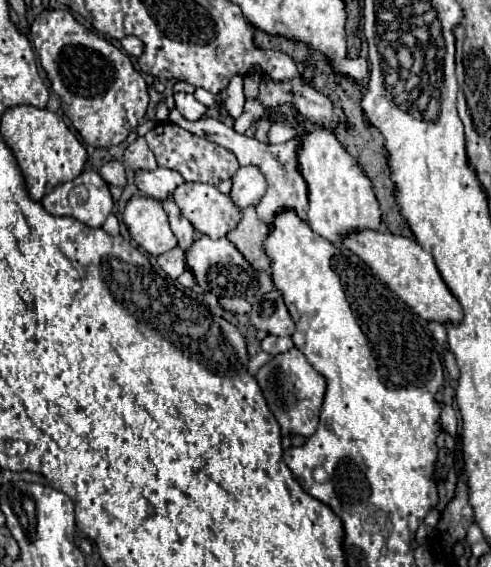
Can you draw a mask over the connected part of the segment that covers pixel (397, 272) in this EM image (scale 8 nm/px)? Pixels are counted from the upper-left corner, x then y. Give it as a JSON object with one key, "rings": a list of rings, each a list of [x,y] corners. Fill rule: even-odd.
{"rings":[[[355,229],[343,237],[343,247],[353,251],[373,271],[373,275],[377,275],[419,317],[439,323],[449,323],[449,321],[459,323],[463,319],[461,305],[457,303],[457,299],[453,299],[451,291],[445,287],[431,253],[419,247],[417,241],[373,229]]]}

